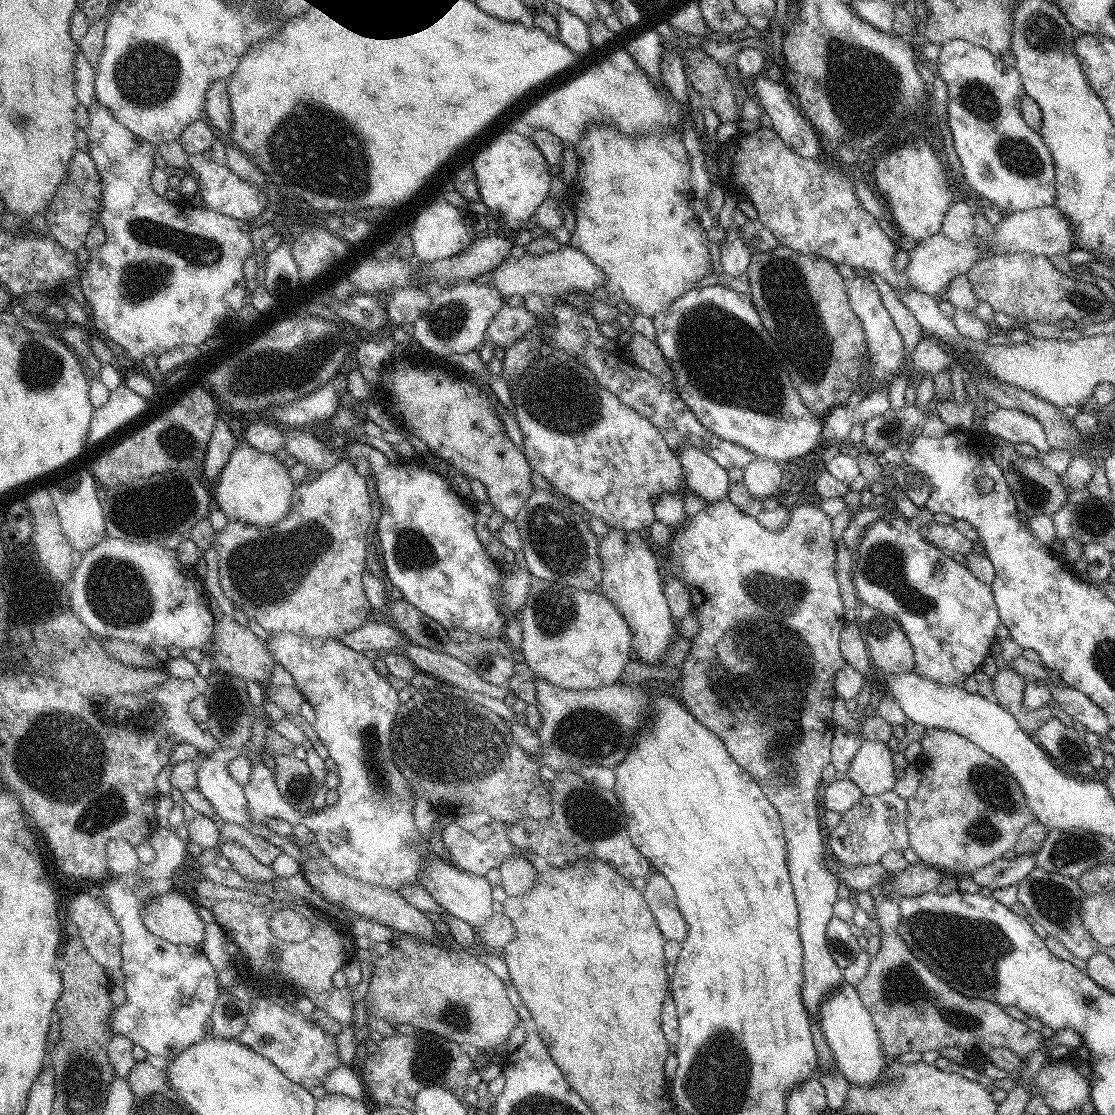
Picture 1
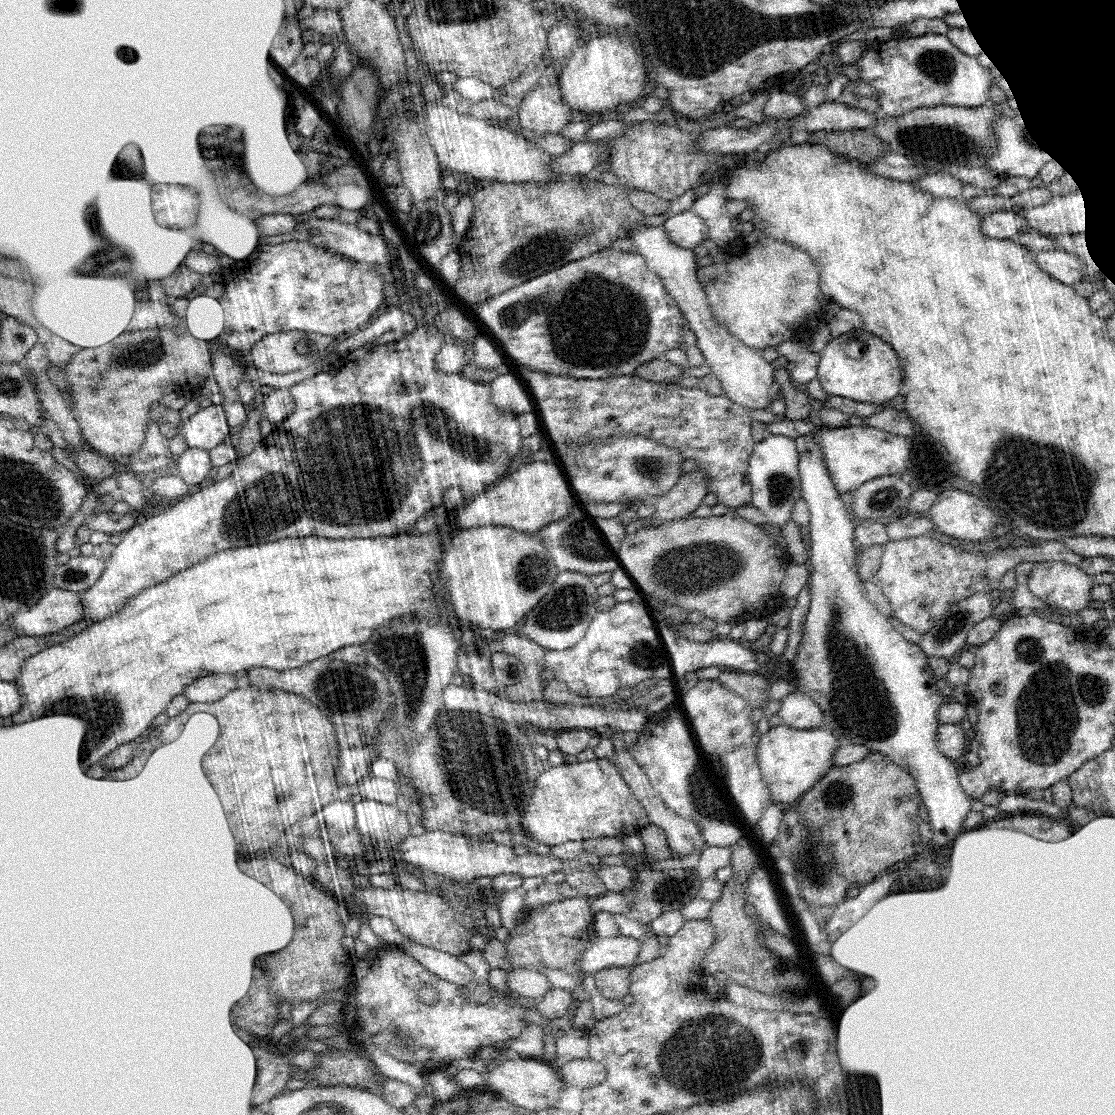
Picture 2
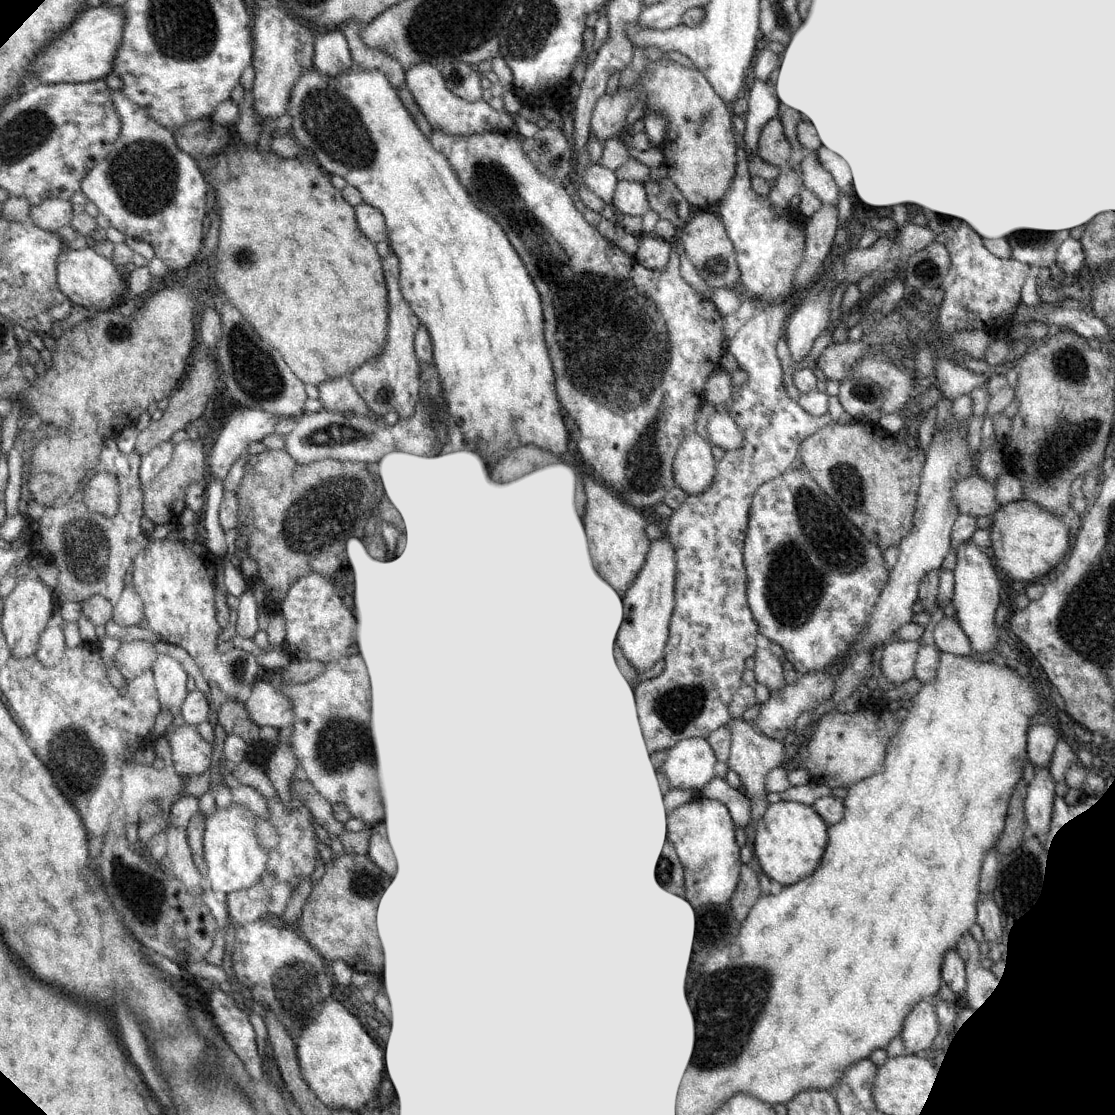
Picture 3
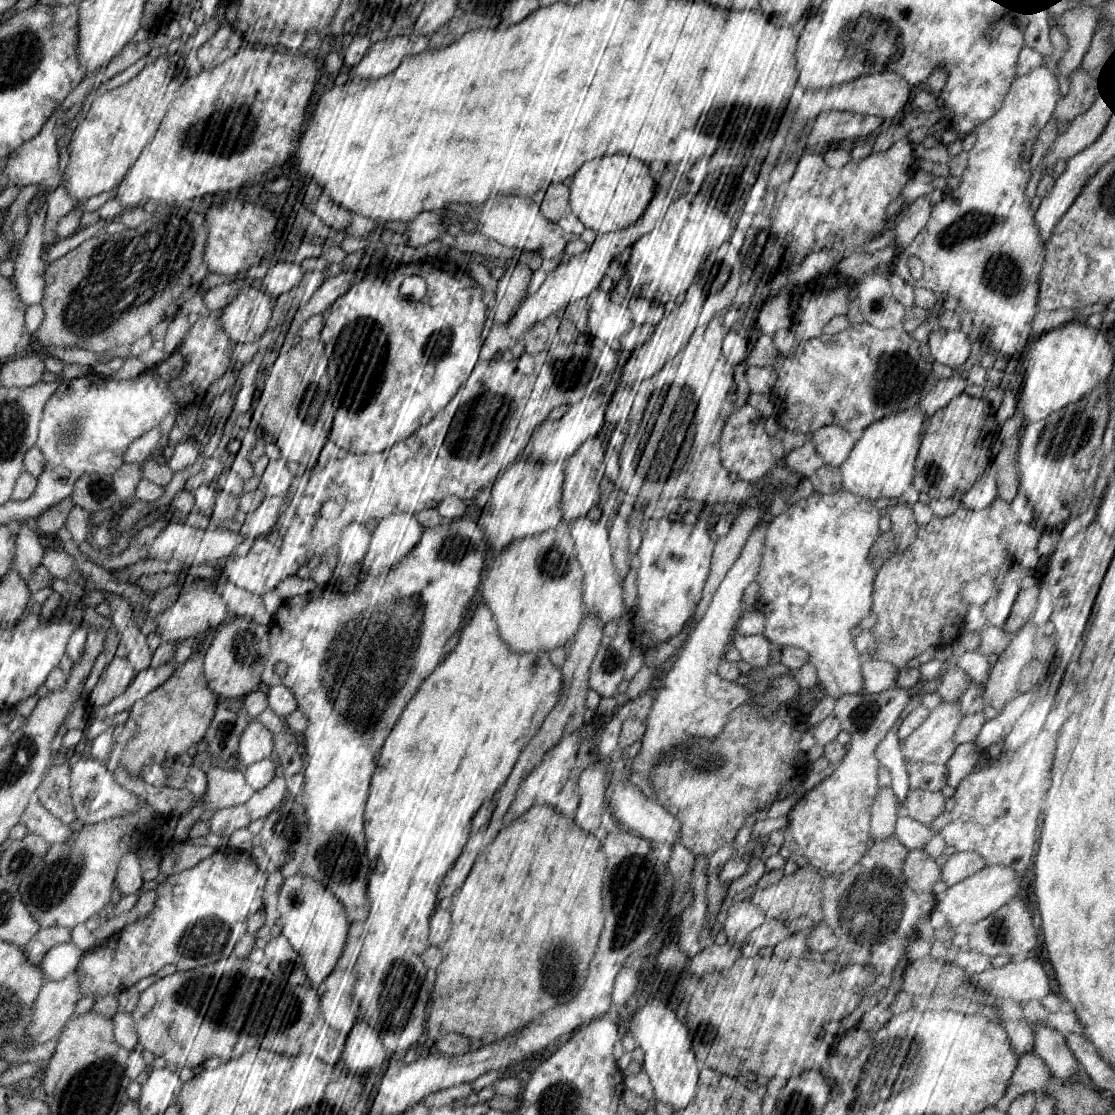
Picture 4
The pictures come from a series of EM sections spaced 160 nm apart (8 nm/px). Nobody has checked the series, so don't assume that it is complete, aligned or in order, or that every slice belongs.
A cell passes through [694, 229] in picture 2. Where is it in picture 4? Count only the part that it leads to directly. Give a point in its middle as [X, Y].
[428, 226]

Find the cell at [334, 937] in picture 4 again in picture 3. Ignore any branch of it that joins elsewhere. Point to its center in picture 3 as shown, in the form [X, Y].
[454, 116]

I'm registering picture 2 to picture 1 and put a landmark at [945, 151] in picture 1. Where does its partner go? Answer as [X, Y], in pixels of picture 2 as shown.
[620, 6]

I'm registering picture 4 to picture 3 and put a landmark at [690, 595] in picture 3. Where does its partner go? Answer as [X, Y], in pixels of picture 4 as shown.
[494, 435]

